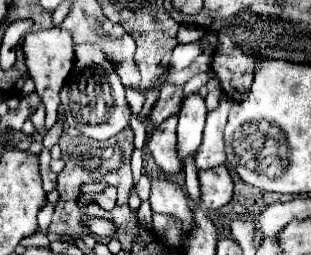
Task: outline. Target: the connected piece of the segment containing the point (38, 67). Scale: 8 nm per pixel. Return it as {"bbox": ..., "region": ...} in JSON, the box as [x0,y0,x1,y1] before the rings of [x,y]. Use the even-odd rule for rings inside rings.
{"bbox":[22,29,74,129],"region":[[[46,29],[40,33],[26,33],[24,43],[22,43],[24,55],[26,55],[26,67],[30,71],[30,77],[36,83],[36,93],[40,95],[40,99],[46,105],[46,127],[50,129],[56,121],[56,113],[58,113],[58,105],[60,105],[60,89],[64,87],[66,79],[70,77],[72,69],[74,69],[74,39],[70,31],[64,29]]]}

